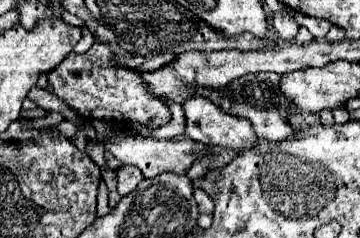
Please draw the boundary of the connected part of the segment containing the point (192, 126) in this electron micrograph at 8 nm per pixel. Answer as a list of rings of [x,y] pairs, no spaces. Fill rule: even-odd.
[[[192,96],[184,102],[186,112],[186,136],[196,142],[222,146],[236,152],[258,146],[258,136],[252,130],[250,120],[232,116],[214,106],[208,98]]]

